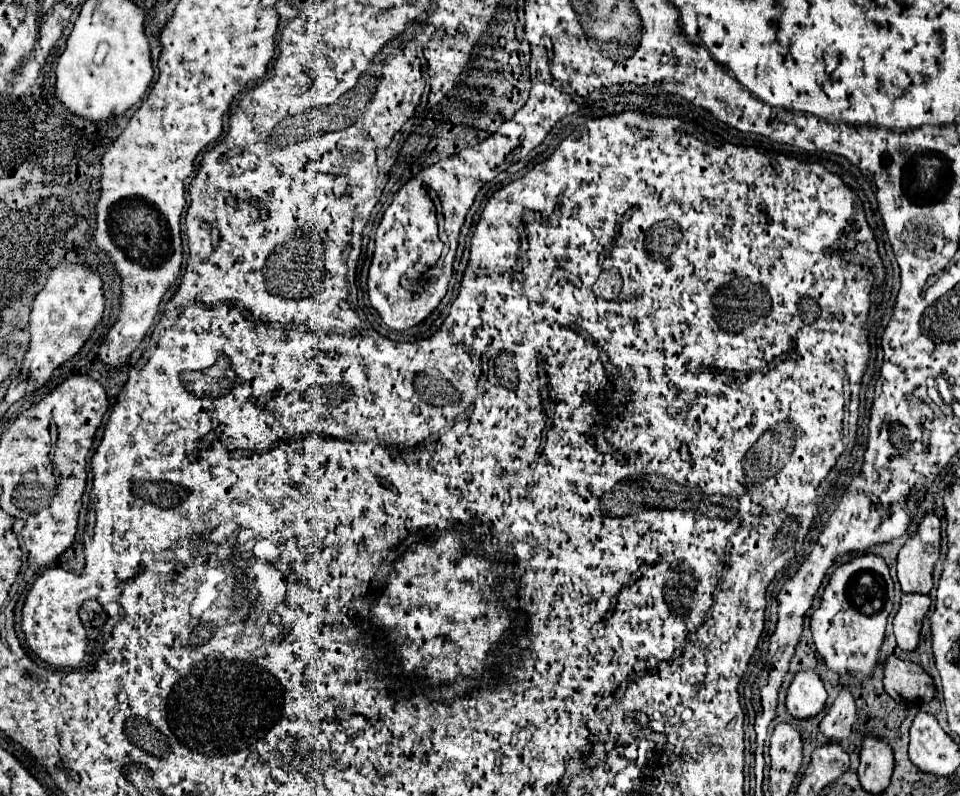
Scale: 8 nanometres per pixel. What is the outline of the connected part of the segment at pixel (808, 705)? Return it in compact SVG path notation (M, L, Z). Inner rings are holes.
M798 671L786 695L786 709L794 719L810 719L824 711L826 689L814 671Z

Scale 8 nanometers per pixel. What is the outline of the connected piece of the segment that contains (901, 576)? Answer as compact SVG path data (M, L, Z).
M926 515L918 533L898 553L898 581L904 593L928 595L934 581L934 563L940 559L942 527L936 515Z

